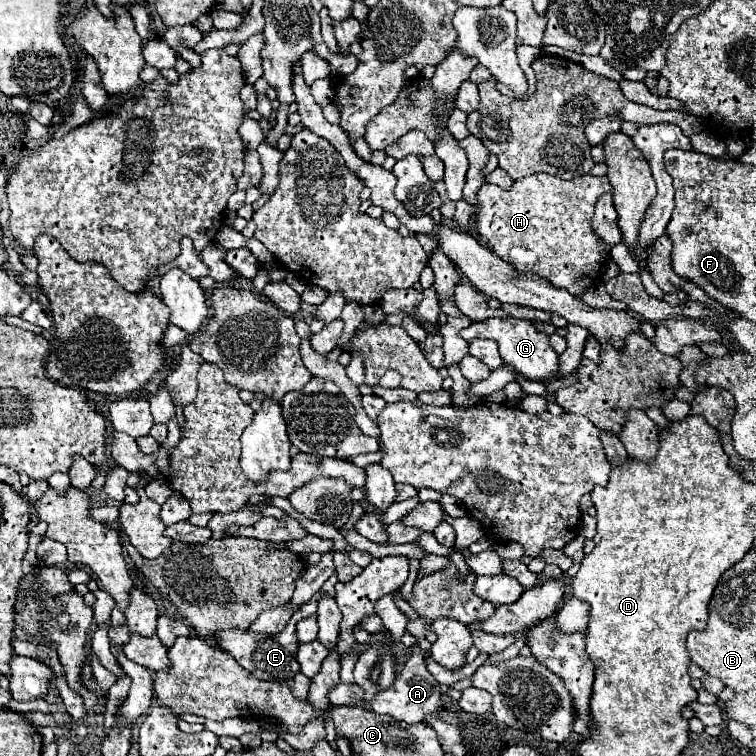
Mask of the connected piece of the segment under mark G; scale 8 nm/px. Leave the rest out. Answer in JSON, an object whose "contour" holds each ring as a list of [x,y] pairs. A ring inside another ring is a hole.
{"contour":[[[516,317],[486,319],[486,321],[472,323],[470,327],[466,327],[466,331],[462,331],[462,337],[466,341],[470,341],[474,337],[496,341],[504,363],[512,365],[526,379],[542,379],[542,377],[550,379],[550,377],[554,377],[558,373],[558,353],[550,347],[548,335],[540,333],[536,329],[534,321],[524,321],[524,319],[516,319]]]}

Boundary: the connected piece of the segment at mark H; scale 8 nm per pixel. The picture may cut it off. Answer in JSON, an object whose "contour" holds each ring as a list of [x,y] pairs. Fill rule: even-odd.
{"contour":[[[536,173],[514,181],[510,191],[486,185],[478,193],[478,233],[488,241],[490,251],[514,265],[518,273],[536,273],[554,287],[578,297],[584,289],[600,281],[602,263],[608,255],[590,225],[596,201],[608,191],[608,179],[594,175],[564,181]]]}

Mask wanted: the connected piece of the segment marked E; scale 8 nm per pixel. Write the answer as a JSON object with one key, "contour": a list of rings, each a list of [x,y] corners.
{"contour":[[[332,575],[324,585],[322,589],[306,603],[306,607],[300,607],[292,617],[290,621],[286,623],[286,627],[276,633],[276,635],[264,635],[264,633],[252,633],[248,629],[228,629],[228,631],[216,631],[214,639],[218,641],[218,645],[228,651],[246,671],[250,671],[252,675],[256,675],[258,679],[264,679],[264,681],[290,681],[292,675],[296,675],[300,671],[300,665],[296,661],[296,651],[298,651],[298,637],[296,637],[296,623],[306,619],[308,615],[314,615],[318,611],[318,601],[328,595],[328,597],[334,597],[334,585],[336,585],[336,575]]]}

